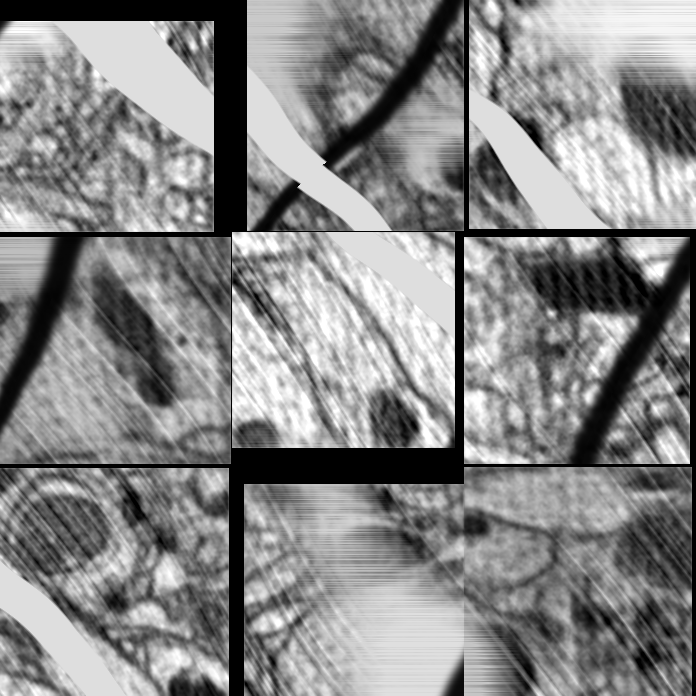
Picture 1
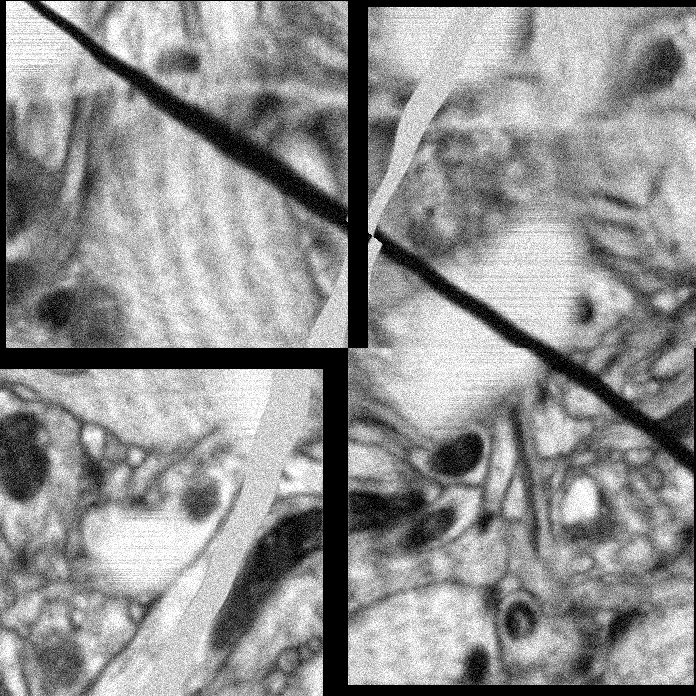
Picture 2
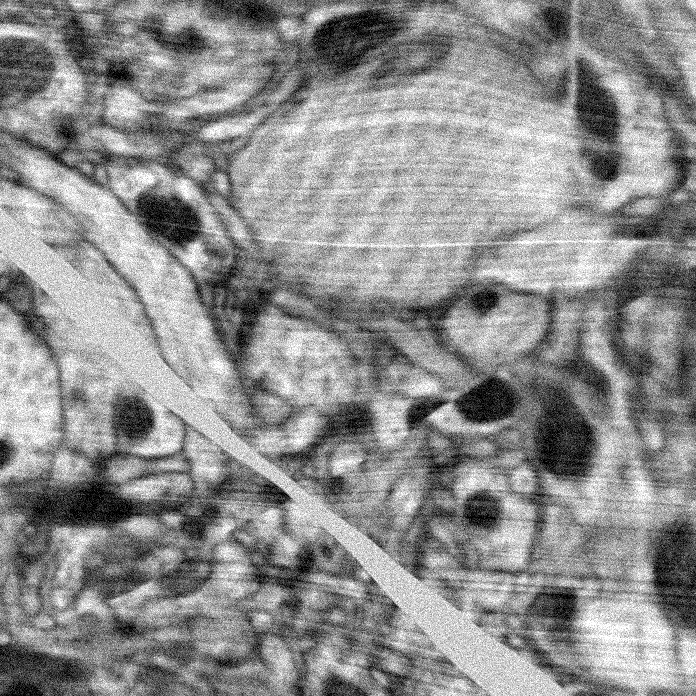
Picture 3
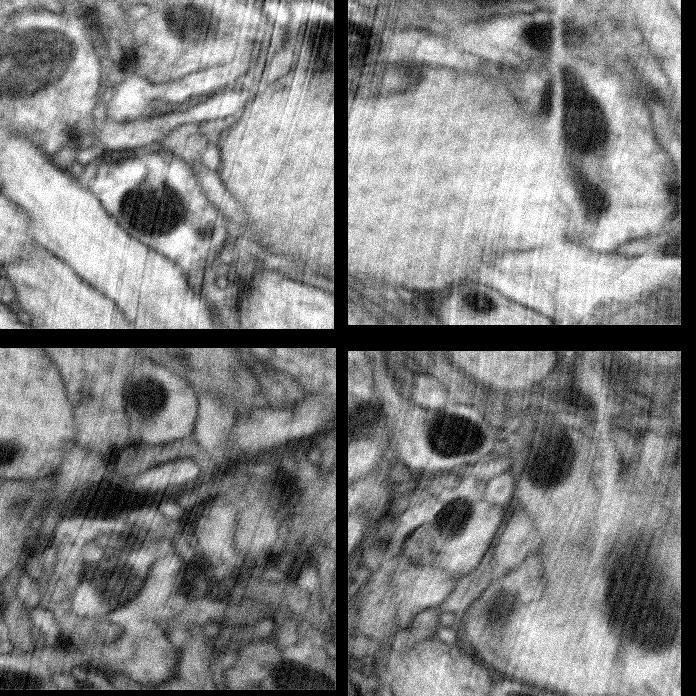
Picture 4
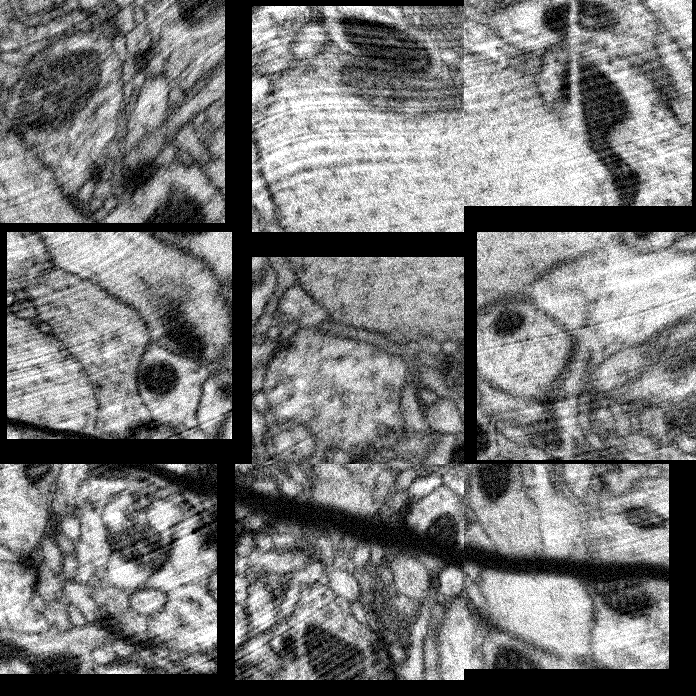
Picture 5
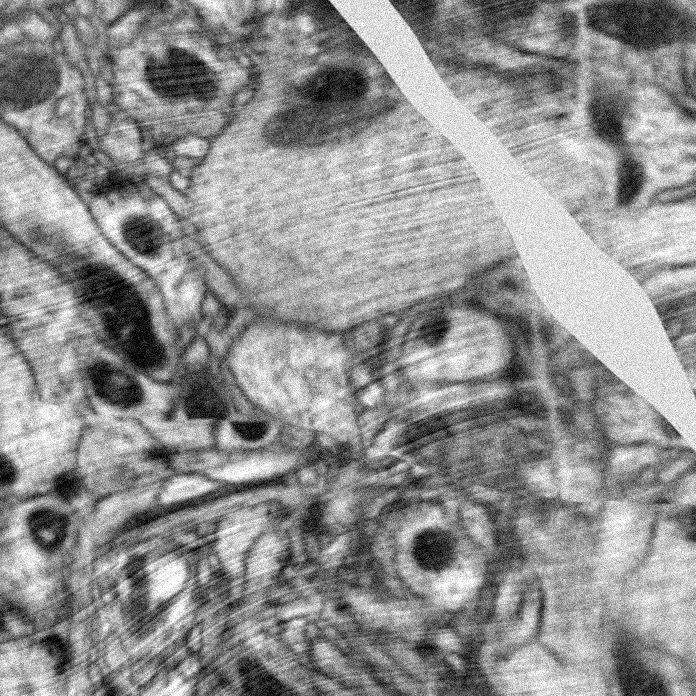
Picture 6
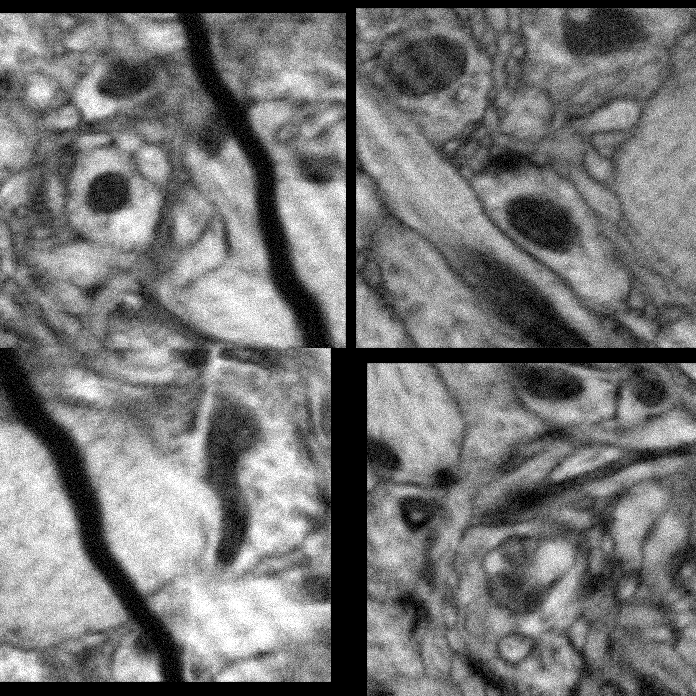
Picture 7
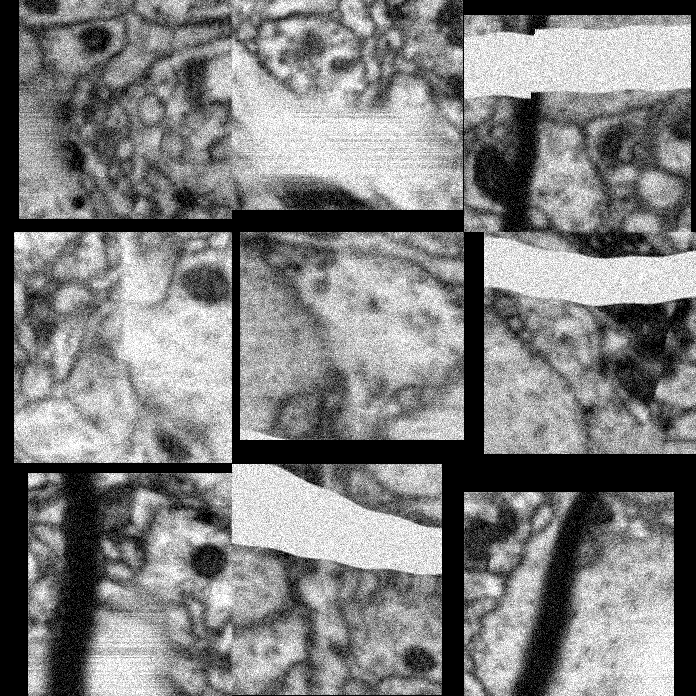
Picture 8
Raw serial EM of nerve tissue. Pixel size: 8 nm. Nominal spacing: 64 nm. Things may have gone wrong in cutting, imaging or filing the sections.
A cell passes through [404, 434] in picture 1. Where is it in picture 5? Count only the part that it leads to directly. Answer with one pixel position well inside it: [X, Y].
[173, 388]

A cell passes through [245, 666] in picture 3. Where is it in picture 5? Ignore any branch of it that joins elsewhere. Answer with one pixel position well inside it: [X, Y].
[257, 649]

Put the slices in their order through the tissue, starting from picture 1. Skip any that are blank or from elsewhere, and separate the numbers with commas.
1, 3, 4, 5, 7, 6, 2, 8

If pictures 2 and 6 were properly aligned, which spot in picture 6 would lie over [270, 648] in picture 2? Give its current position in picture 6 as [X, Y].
[2, 278]

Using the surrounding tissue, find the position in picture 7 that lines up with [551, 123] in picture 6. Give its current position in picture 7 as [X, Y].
[161, 460]

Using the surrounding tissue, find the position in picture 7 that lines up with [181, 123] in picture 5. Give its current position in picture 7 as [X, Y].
[560, 136]

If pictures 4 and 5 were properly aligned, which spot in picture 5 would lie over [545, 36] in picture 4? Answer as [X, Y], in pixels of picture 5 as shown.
[562, 18]

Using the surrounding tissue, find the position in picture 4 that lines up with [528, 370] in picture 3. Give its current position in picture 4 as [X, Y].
[497, 414]

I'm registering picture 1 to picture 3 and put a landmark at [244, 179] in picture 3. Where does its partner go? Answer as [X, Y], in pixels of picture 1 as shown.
[288, 679]

